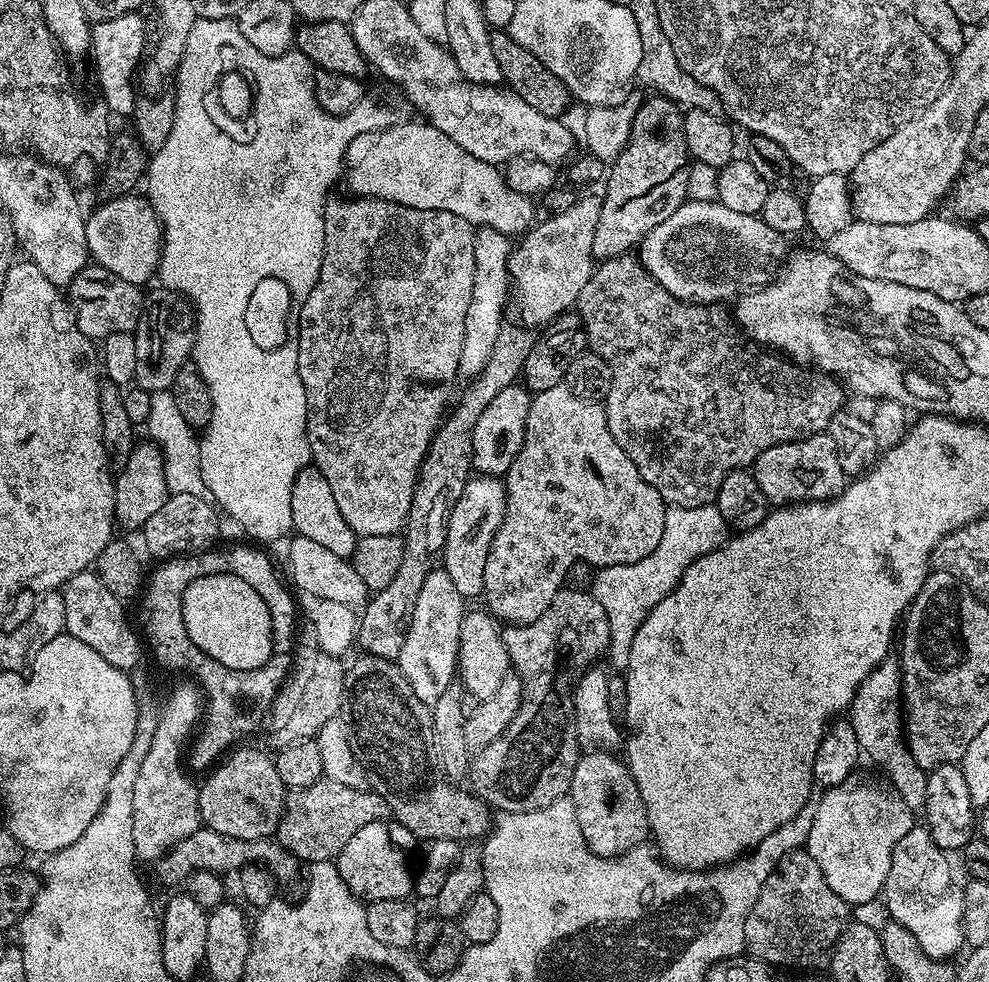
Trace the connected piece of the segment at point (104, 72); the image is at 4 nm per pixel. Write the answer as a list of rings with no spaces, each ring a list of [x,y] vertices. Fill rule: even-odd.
[[[140,12],[118,14],[118,18],[98,20],[91,25],[90,60],[96,63],[96,80],[100,83],[99,99],[108,107],[109,113],[115,115],[117,112],[120,116],[131,117],[136,111],[138,73],[150,44],[148,24],[142,17]]]

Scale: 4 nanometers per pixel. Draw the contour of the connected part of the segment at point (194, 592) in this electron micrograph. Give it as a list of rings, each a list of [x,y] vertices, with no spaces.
[[[221,572],[210,574],[209,580],[201,580],[188,590],[184,613],[193,640],[224,664],[234,668],[255,667],[268,655],[270,610],[266,610],[262,594],[258,594],[254,586],[242,582],[242,578]]]

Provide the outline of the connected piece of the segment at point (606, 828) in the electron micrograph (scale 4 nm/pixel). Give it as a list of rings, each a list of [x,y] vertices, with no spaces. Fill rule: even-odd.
[[[588,750],[581,755],[574,766],[570,796],[580,803],[578,827],[582,838],[600,855],[622,856],[631,848],[640,848],[649,839],[646,810],[632,771],[621,757],[619,760],[611,751]]]

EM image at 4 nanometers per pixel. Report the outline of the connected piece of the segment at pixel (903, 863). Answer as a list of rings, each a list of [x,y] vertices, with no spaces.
[[[914,826],[910,834],[906,834],[894,846],[894,854],[890,862],[890,874],[886,874],[882,899],[888,908],[888,915],[918,942],[920,949],[932,960],[947,961],[960,947],[965,947],[964,939],[964,893],[956,888],[956,880],[952,877],[952,868],[948,865],[949,857],[943,848],[934,842],[931,831],[924,826]]]

